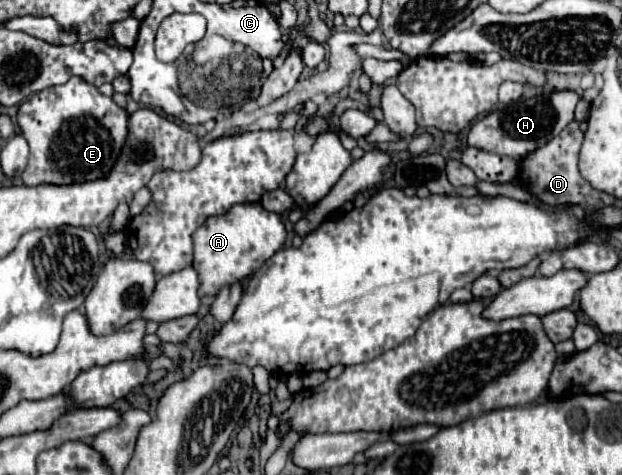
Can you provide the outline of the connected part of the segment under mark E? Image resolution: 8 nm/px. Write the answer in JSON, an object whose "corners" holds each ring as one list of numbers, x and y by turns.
{"corners":[[73,76,69,82,61,86,45,88,31,98,27,98,19,106,17,122,21,126,21,134,27,138,31,146,29,164,23,170,21,178,27,186,37,186,43,182,49,184,73,184,73,182,85,182,85,180,97,180,109,174,113,168,121,146,127,136,127,112,119,108,109,96,103,96,95,86,87,84,83,78]]}

